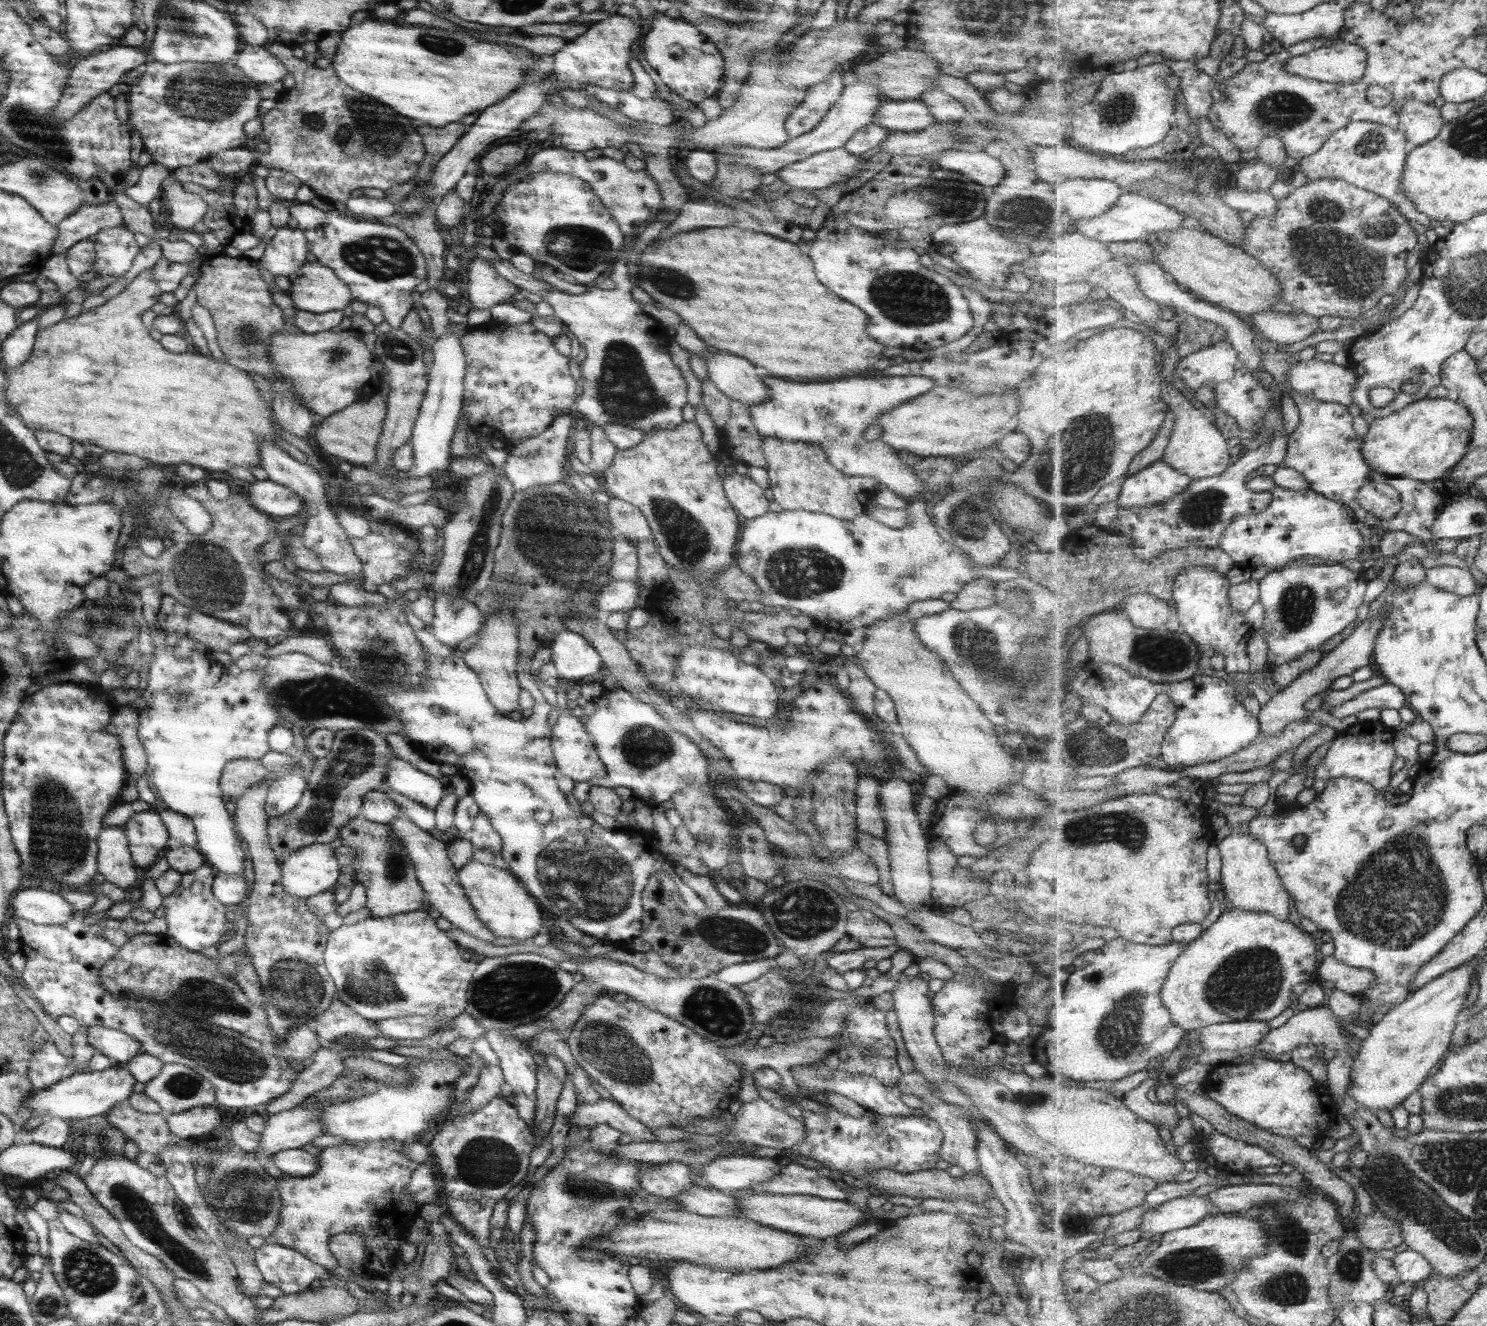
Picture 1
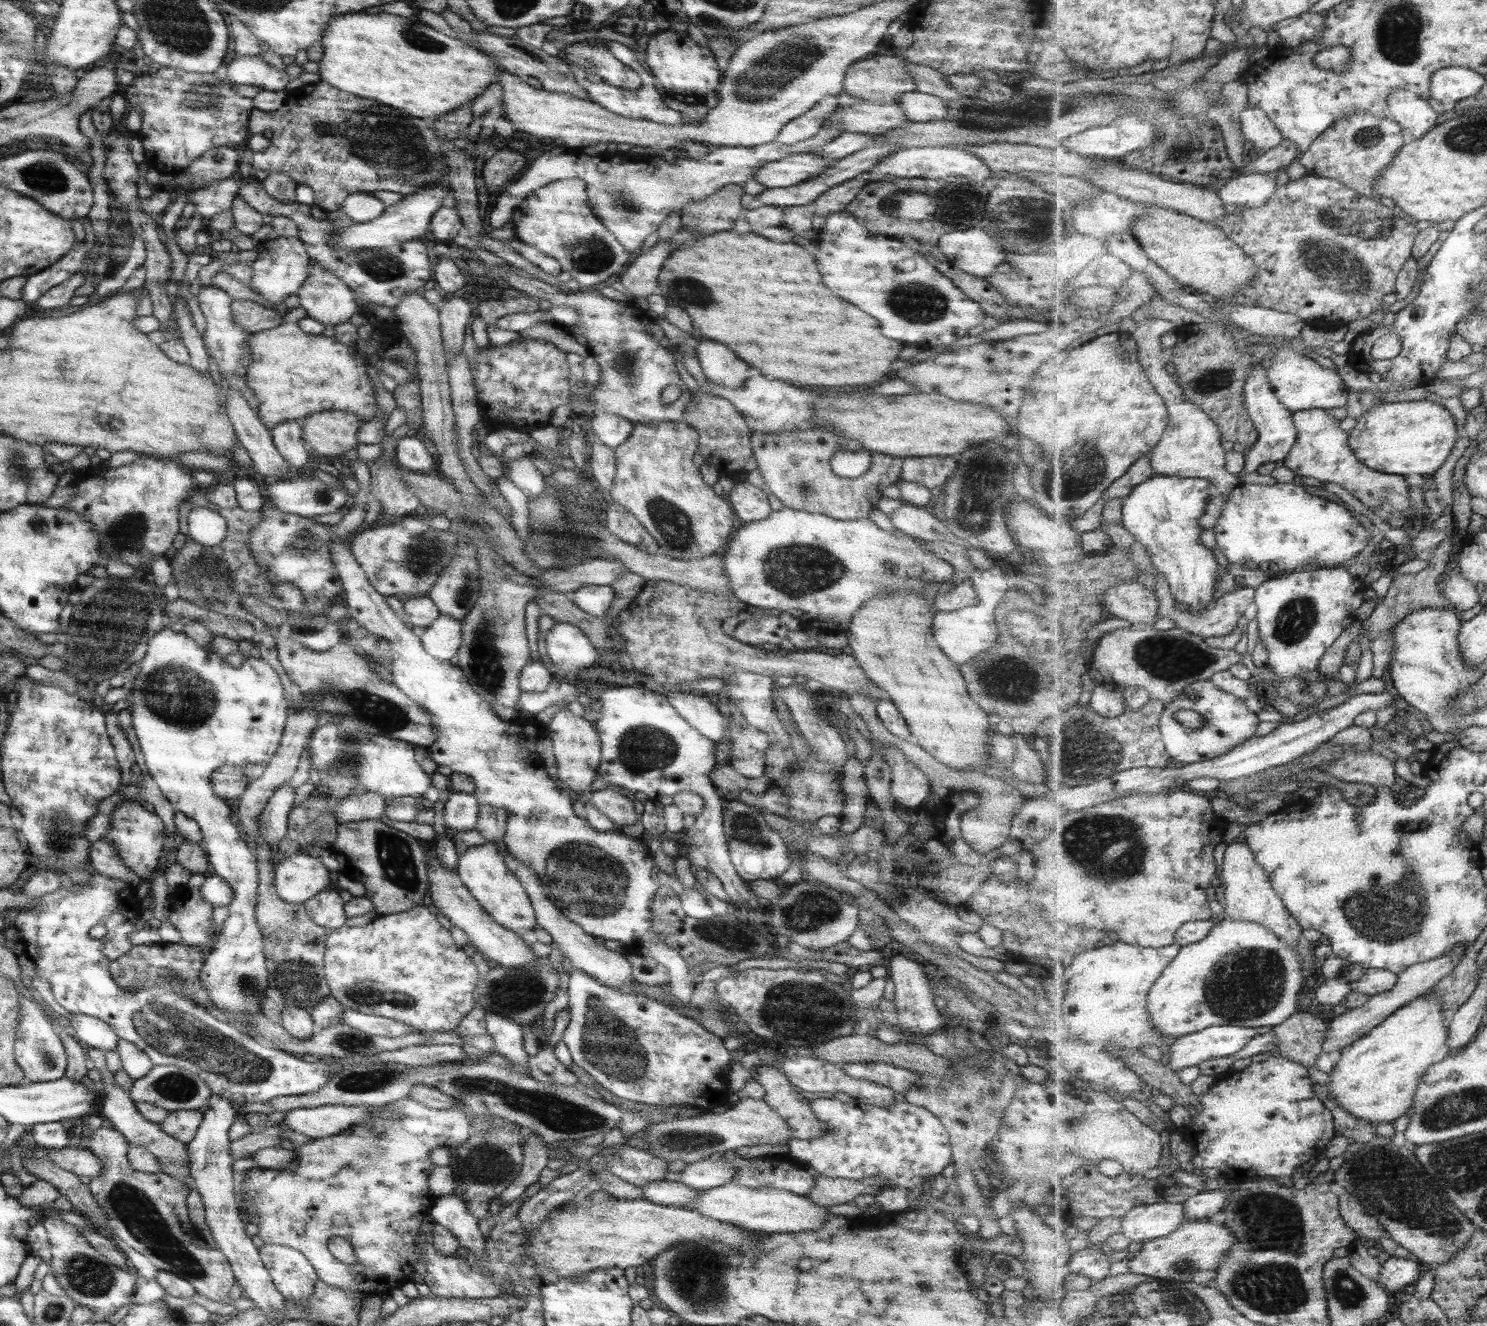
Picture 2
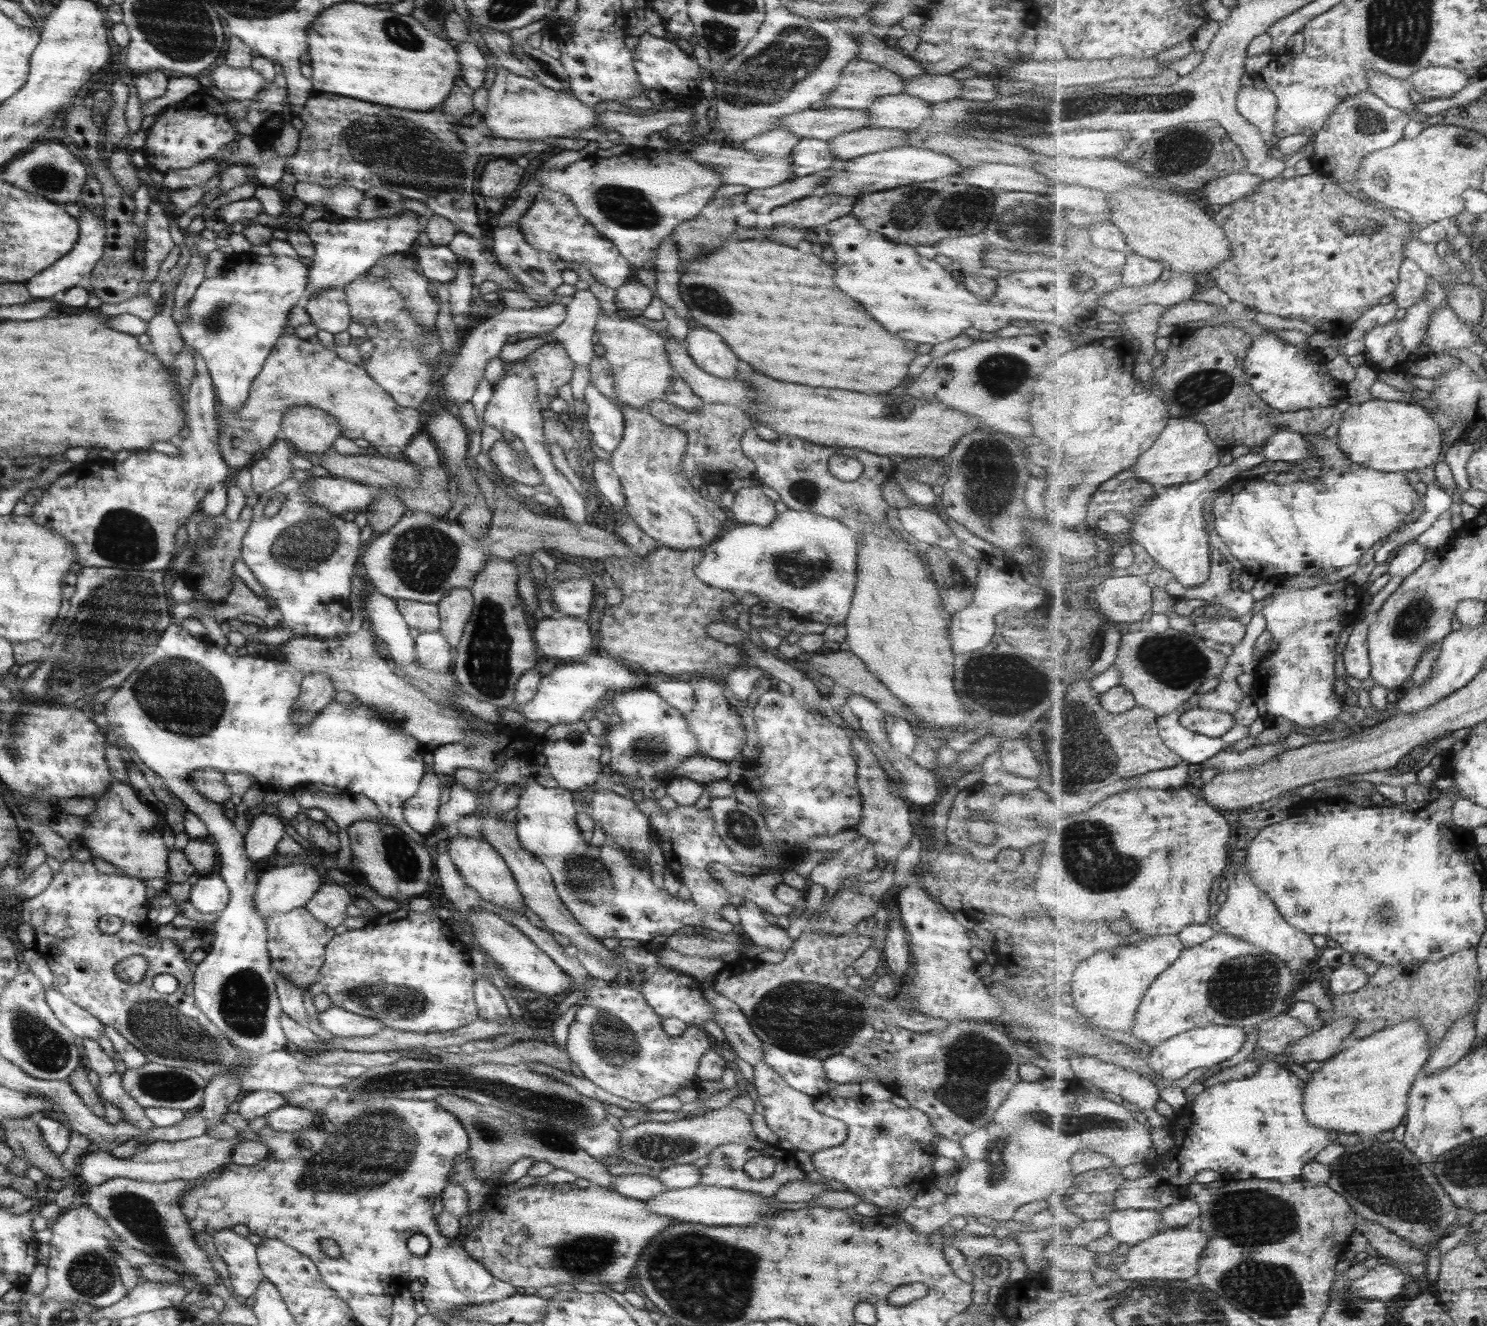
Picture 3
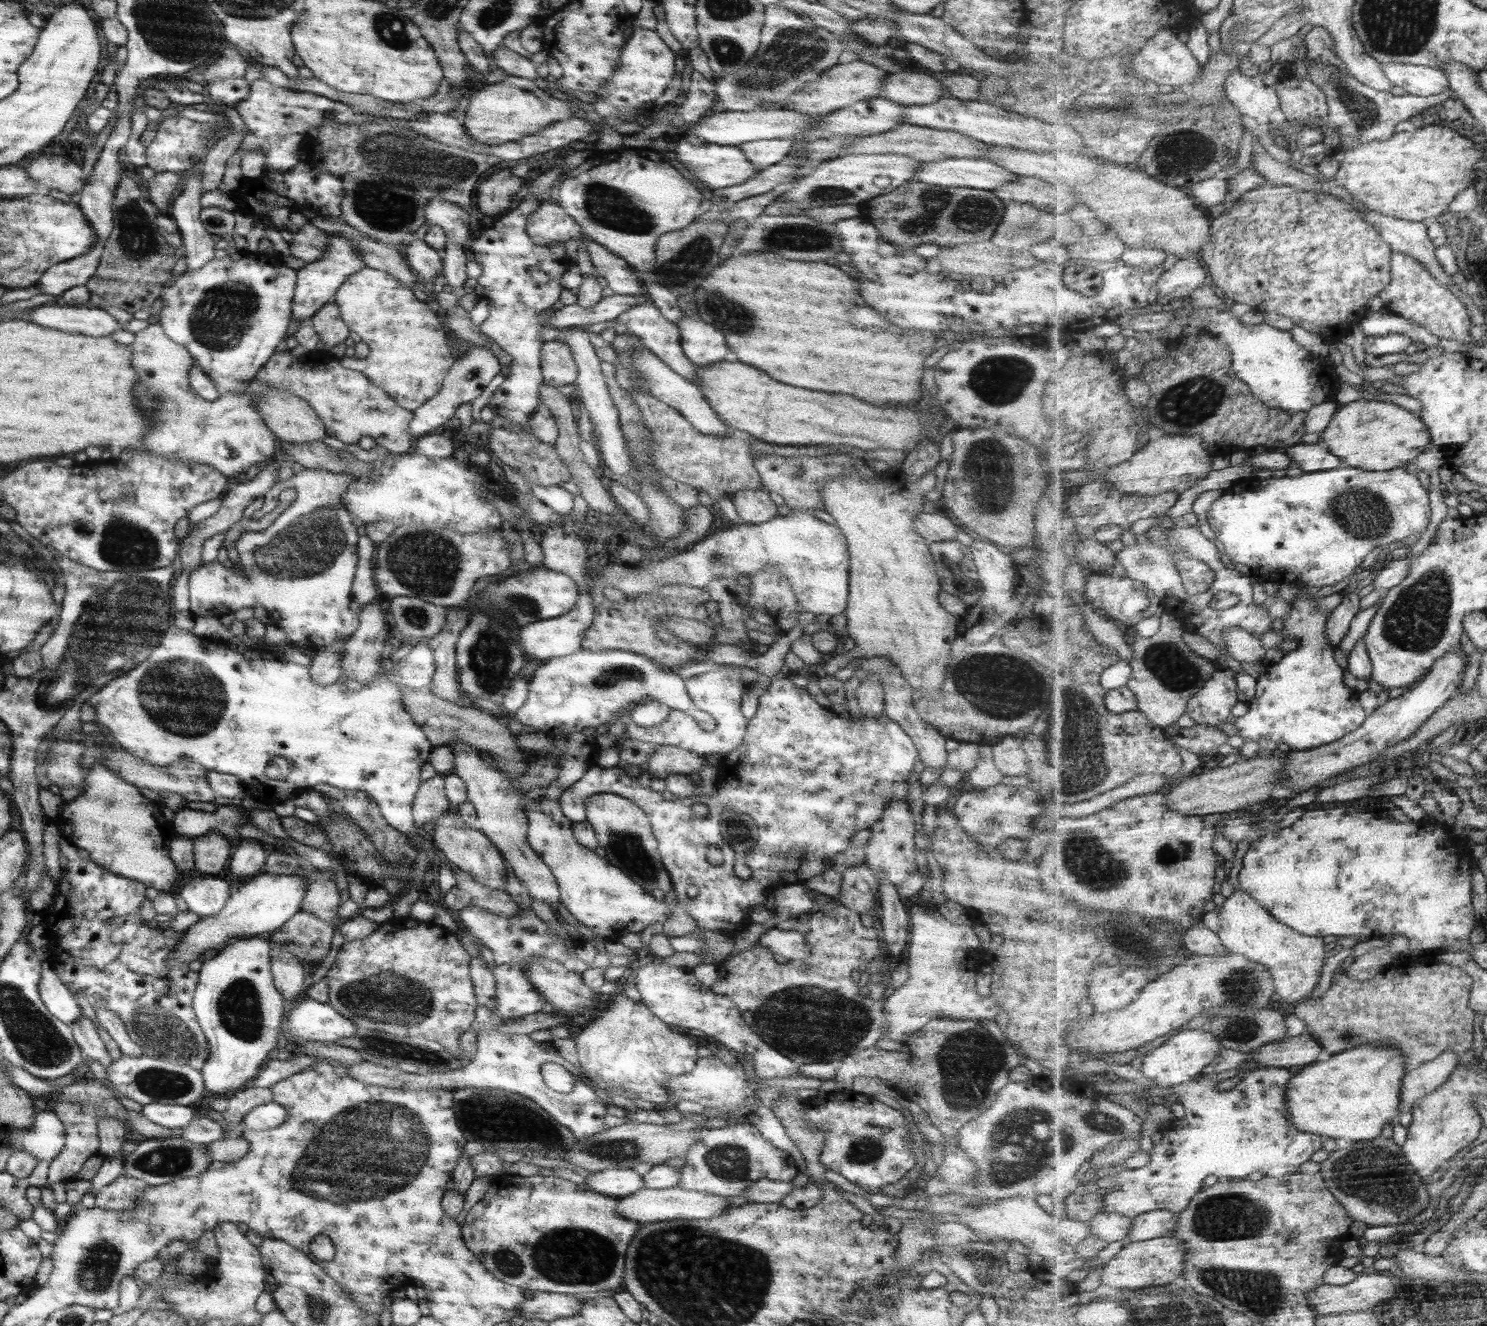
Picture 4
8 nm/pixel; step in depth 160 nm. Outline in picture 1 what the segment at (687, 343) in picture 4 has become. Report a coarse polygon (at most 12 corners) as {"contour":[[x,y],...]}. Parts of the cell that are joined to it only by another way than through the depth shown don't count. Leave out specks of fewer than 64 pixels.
{"contour":[[725,352],[706,358],[709,381],[747,406],[768,399],[755,366]]}

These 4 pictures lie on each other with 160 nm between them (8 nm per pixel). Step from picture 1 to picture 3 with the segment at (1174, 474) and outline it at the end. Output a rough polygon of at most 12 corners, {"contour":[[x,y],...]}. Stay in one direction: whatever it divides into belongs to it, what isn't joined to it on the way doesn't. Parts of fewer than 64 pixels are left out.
{"contour":[[1247,453],[1167,487],[1131,519],[1130,540],[1183,585],[1209,583],[1205,502],[1266,460]]}

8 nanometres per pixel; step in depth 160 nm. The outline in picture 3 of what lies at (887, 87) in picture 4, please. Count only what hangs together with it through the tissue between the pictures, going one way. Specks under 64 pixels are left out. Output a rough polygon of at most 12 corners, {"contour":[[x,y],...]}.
{"contour":[[950,75],[904,81],[903,93],[930,104],[958,98],[962,82]]}

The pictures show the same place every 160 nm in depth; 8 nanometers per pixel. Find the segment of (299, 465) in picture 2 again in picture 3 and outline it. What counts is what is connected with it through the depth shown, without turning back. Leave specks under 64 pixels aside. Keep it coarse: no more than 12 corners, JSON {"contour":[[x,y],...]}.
{"contour":[[275,437],[248,466],[251,488],[260,495],[293,471],[293,449]]}

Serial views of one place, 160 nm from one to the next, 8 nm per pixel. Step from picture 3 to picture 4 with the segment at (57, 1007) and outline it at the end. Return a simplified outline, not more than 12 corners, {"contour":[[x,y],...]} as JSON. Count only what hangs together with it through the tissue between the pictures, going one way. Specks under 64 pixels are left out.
{"contour":[[42,958],[38,995],[63,1024],[82,1016],[74,994]]}

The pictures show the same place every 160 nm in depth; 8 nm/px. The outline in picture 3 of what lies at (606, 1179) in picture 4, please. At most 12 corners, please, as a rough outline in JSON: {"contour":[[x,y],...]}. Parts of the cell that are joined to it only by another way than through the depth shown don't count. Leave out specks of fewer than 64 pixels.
{"contour":[[645,1174],[611,1175],[611,1190],[633,1200],[668,1189]]}

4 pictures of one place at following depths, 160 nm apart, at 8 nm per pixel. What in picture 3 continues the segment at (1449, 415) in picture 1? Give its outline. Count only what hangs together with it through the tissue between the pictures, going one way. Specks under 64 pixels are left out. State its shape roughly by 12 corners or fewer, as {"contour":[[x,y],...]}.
{"contour":[[1350,405],[1337,444],[1380,472],[1419,472],[1443,452],[1433,412]]}

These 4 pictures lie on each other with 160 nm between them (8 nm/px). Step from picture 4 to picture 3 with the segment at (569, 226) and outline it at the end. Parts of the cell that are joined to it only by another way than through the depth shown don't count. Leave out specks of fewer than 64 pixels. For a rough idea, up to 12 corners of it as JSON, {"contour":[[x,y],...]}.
{"contour":[[541,189],[518,221],[525,242],[625,284],[630,264],[563,194]]}

